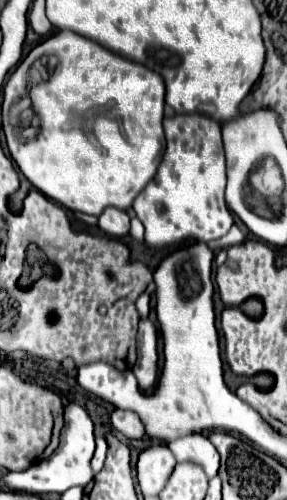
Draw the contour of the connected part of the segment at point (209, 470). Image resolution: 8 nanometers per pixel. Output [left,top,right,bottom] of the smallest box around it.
[169,434,219,478]

